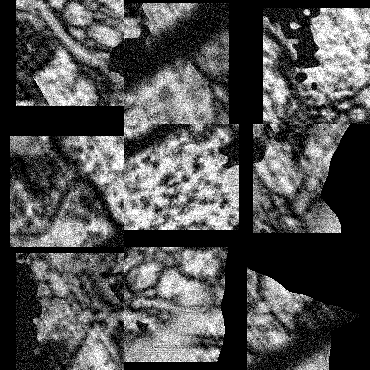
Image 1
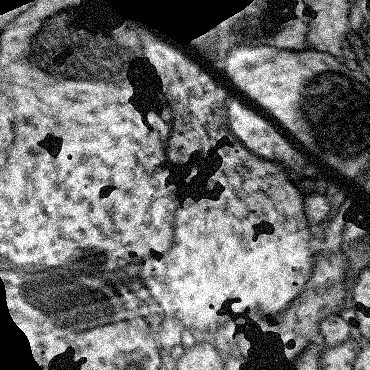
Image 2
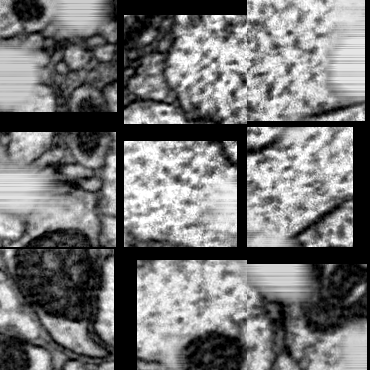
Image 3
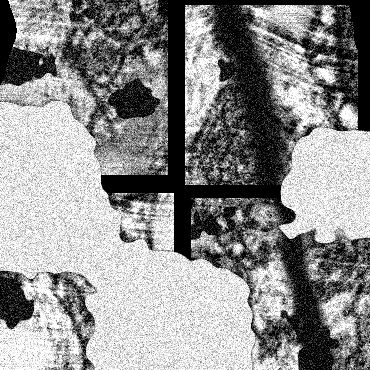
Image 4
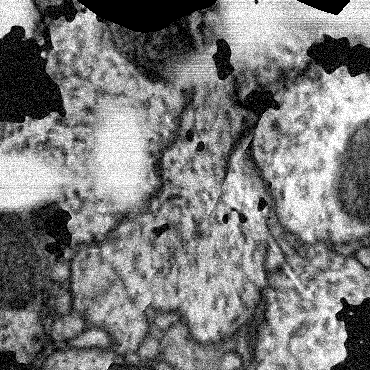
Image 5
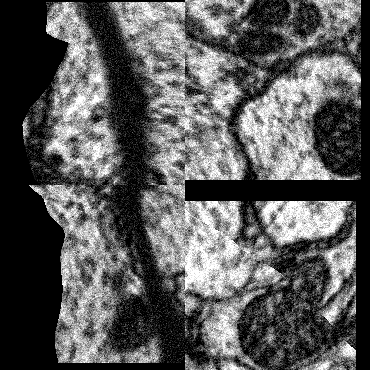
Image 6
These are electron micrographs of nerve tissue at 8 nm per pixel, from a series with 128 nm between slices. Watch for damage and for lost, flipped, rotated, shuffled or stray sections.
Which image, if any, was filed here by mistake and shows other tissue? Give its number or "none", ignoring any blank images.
4

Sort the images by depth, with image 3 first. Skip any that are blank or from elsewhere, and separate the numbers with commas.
3, 6, 1, 2, 5

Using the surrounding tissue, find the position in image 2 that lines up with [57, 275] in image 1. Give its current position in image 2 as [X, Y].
[353, 2]

